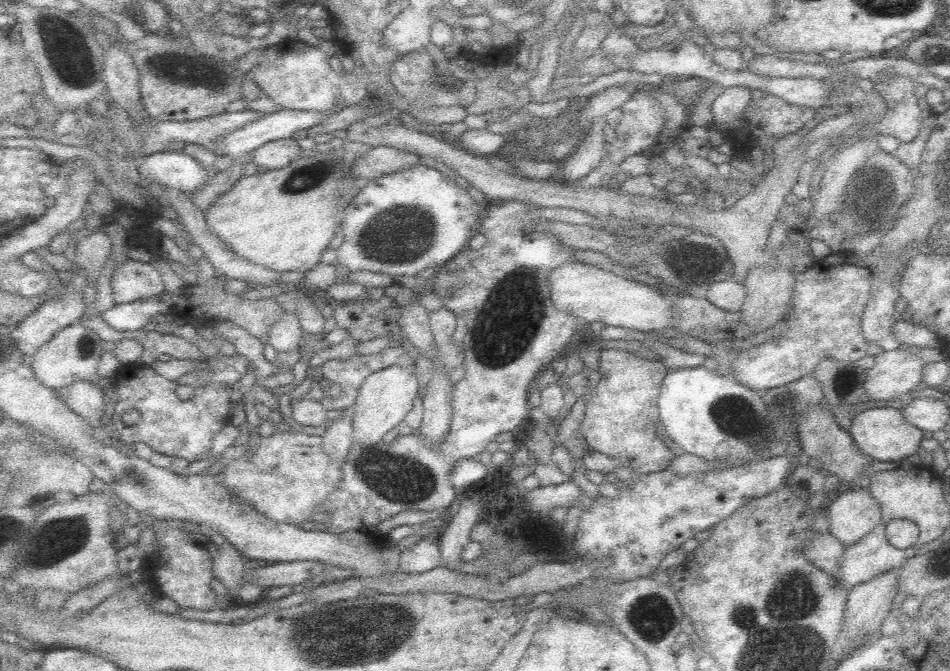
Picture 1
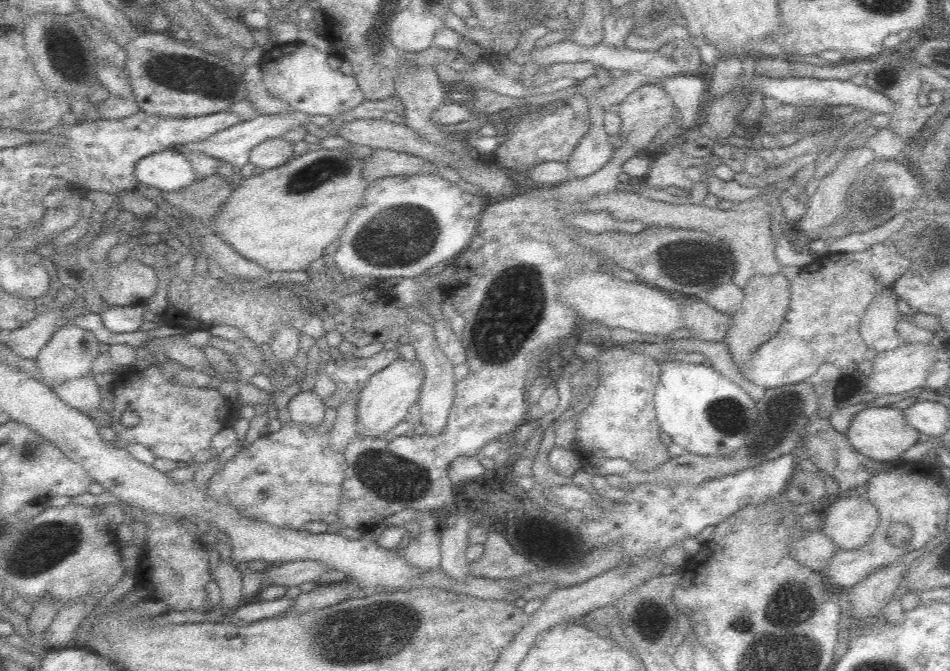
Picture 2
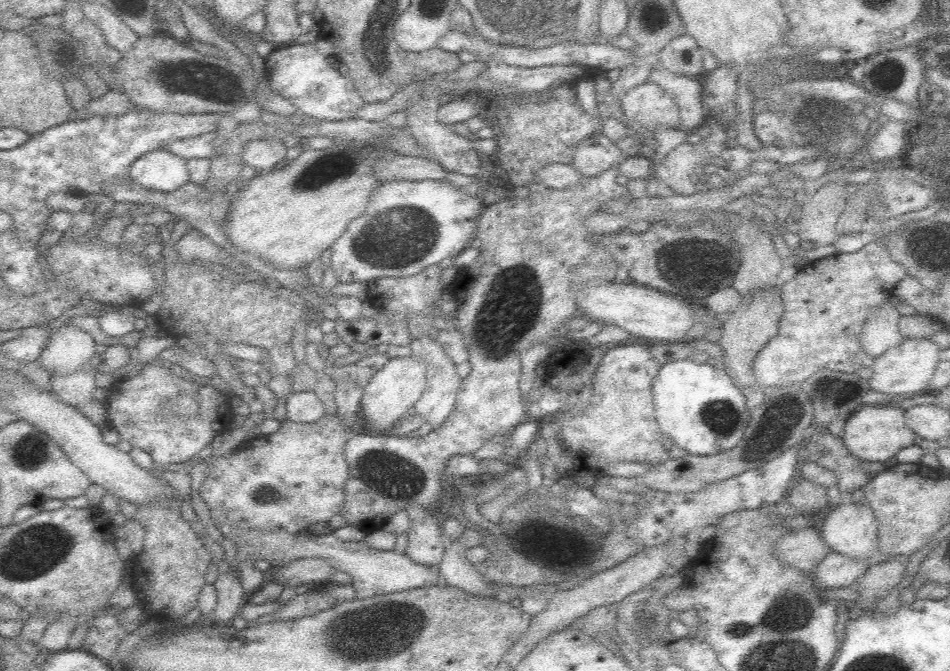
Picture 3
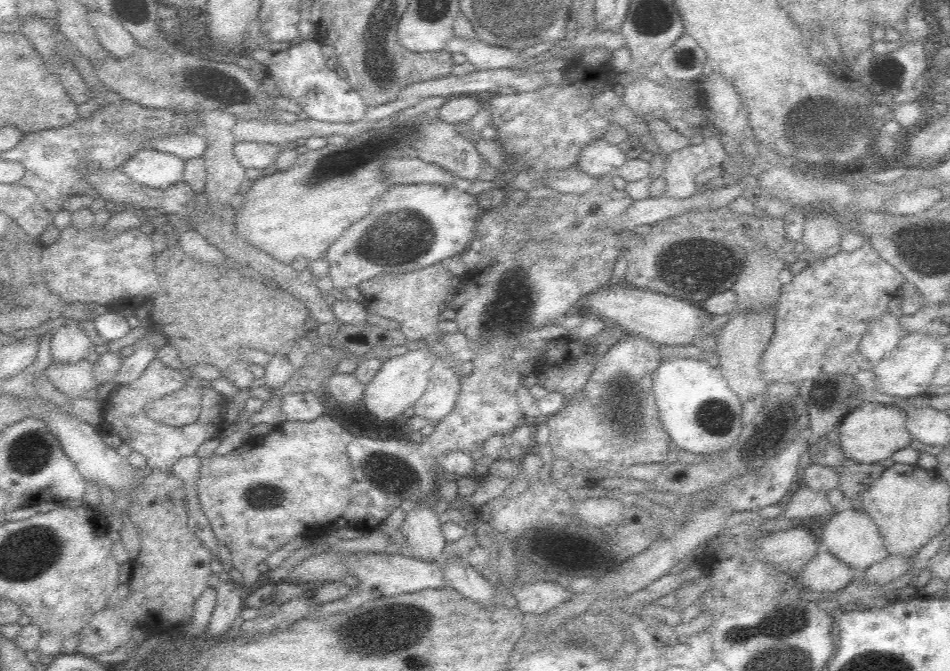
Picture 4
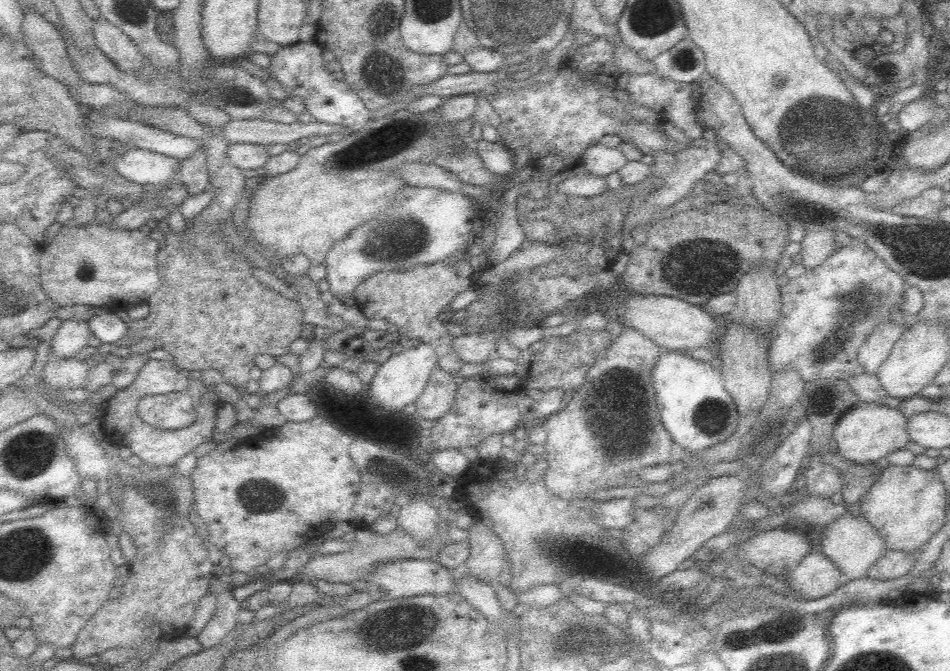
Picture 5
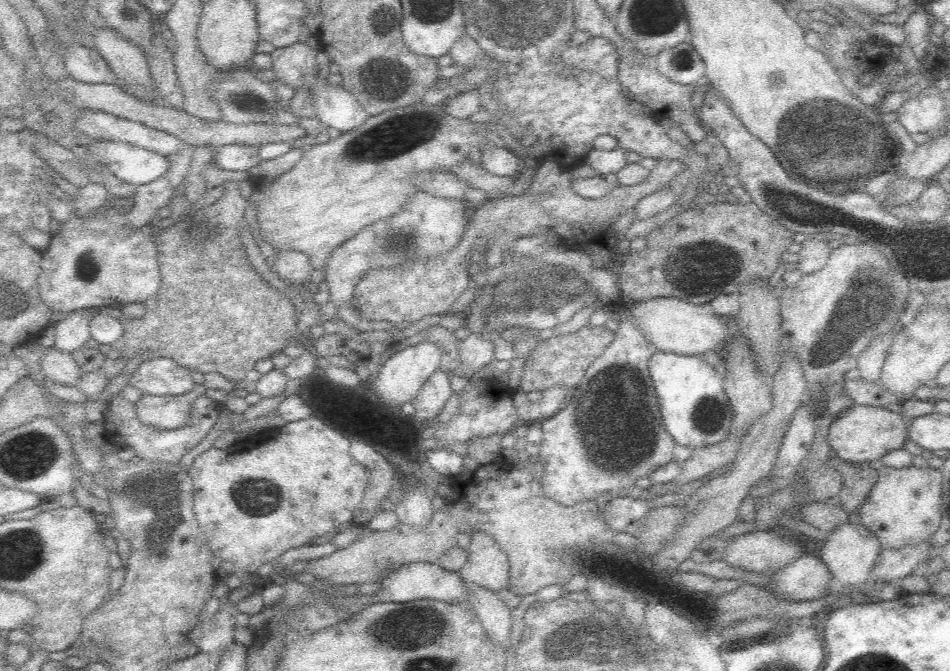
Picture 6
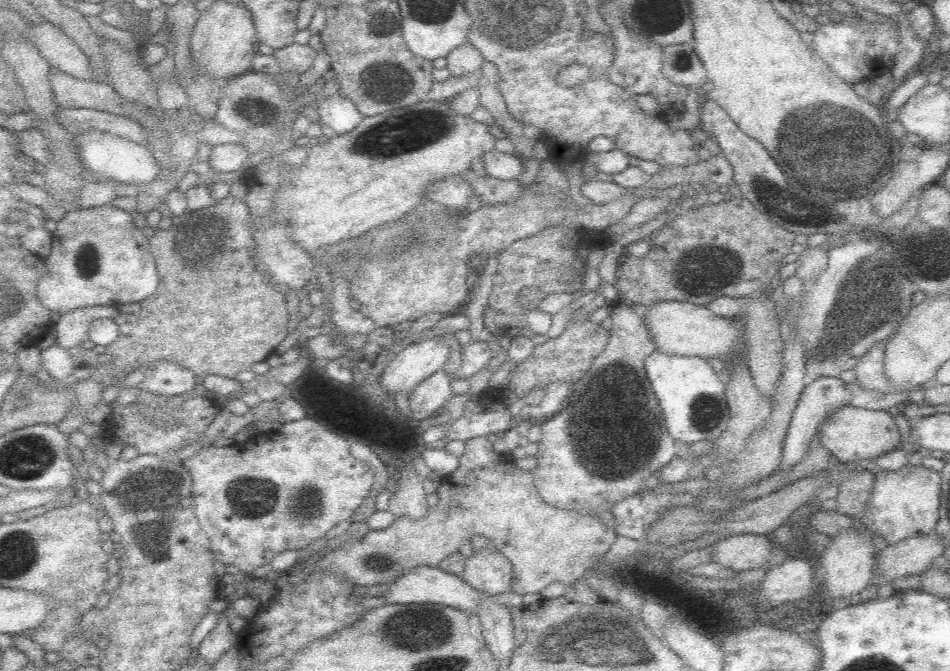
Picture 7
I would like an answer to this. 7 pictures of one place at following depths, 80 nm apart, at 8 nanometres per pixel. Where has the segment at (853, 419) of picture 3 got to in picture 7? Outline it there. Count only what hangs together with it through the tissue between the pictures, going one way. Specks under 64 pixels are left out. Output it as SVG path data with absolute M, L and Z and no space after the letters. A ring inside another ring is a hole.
M850 404L841 406L822 423L818 441L828 453L837 458L840 464L860 462L880 457L896 449L902 434L888 411L856 408Z

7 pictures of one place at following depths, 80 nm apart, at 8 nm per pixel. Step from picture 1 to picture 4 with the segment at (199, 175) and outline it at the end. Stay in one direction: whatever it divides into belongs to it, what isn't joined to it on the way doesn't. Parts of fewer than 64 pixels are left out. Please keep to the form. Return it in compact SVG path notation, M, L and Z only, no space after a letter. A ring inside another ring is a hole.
M149 146L132 154L121 169L140 186L166 190L182 181L185 160L169 152Z

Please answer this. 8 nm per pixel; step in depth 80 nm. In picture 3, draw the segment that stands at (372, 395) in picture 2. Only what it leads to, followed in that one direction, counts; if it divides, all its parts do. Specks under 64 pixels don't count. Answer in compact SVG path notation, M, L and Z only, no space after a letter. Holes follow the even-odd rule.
M411 354L388 360L363 389L360 410L366 416L366 424L376 430L386 430L406 417L406 412L418 402L426 388L427 370L427 362L421 356Z

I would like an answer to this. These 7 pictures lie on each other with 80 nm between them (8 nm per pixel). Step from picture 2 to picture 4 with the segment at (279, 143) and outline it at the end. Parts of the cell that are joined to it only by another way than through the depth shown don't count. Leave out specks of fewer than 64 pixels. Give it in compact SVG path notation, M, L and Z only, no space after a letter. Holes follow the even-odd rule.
M237 142L234 154L245 169L264 170L274 164L280 154L280 147L276 144L262 144L258 142Z

